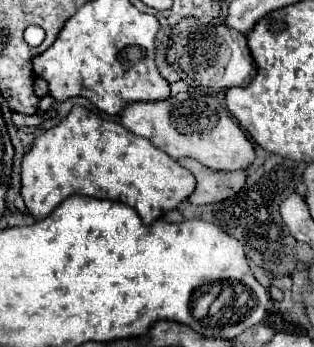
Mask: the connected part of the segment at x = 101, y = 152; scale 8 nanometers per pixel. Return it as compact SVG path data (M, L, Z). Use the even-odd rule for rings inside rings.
M73 106L69 116L43 132L21 162L21 196L33 218L45 218L73 194L115 200L137 210L149 226L165 212L175 210L195 190L195 178L177 160L137 138L125 126L103 120L87 108Z

